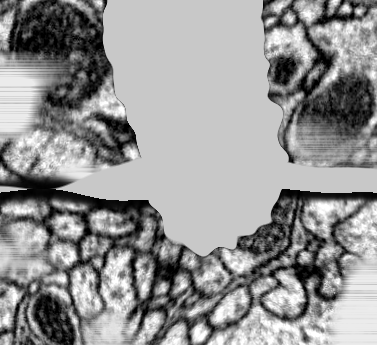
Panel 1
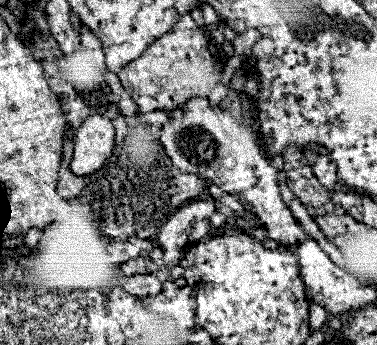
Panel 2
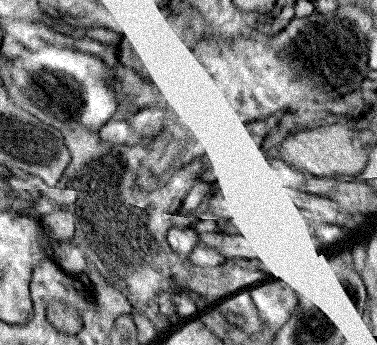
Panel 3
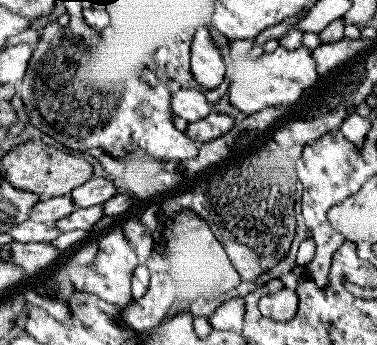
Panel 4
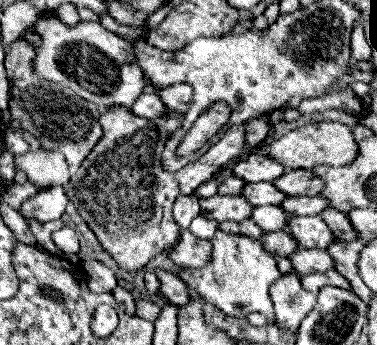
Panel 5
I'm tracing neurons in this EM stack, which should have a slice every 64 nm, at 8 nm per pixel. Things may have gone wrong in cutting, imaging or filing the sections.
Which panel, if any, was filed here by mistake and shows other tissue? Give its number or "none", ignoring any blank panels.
2

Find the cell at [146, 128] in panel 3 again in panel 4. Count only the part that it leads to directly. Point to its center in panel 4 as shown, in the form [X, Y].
[192, 106]

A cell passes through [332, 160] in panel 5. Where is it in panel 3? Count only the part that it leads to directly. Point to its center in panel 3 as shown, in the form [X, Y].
[336, 149]

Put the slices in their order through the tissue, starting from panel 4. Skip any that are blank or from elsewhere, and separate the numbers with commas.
4, 1, 3, 5

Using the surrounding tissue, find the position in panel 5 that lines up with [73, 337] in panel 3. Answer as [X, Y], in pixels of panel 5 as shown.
[61, 312]

